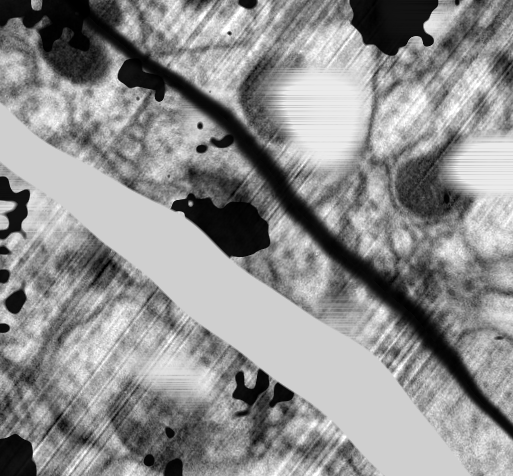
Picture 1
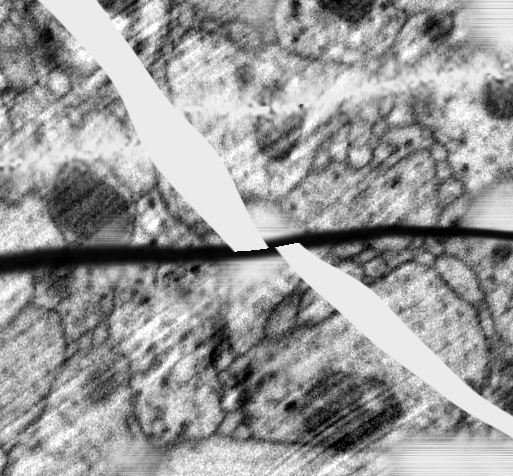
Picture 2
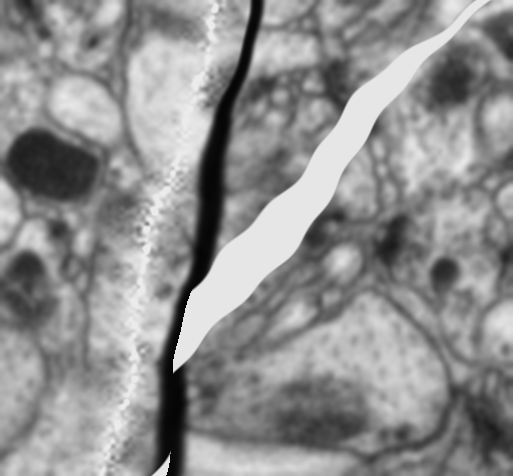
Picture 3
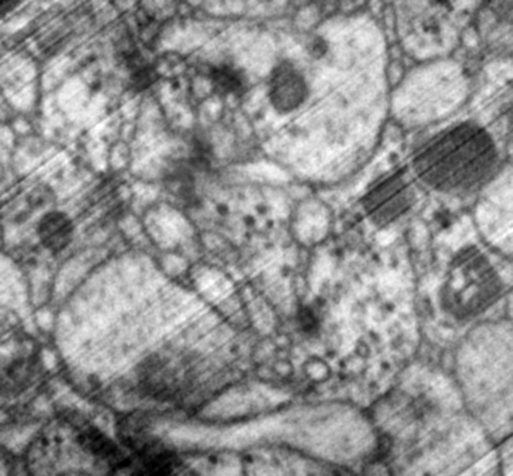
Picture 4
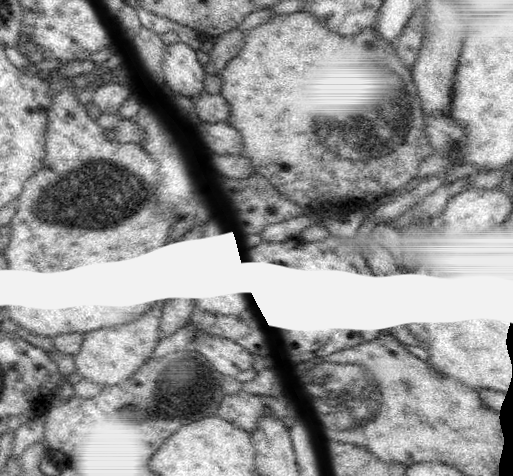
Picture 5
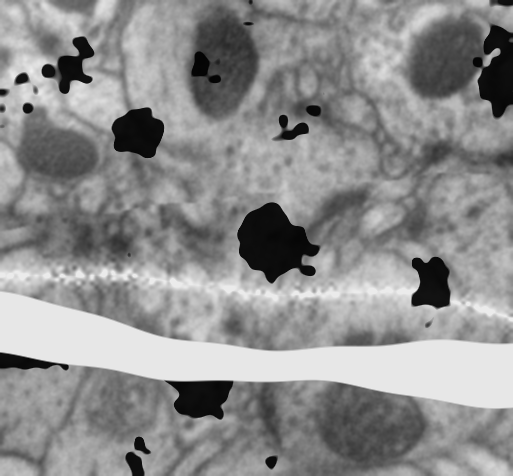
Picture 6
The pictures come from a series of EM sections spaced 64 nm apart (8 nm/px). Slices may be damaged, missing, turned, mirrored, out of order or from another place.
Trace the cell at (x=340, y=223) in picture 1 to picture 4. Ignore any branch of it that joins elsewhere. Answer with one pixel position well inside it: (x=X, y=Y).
(x=309, y=224)

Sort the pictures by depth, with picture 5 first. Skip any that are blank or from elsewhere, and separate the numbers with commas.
5, 6, 1, 2, 3, 4

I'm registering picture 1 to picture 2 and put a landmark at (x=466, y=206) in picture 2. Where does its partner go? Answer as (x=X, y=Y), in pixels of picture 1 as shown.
(x=116, y=169)

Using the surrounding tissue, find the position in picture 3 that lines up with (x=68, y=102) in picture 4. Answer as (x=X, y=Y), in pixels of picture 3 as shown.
(x=443, y=150)

